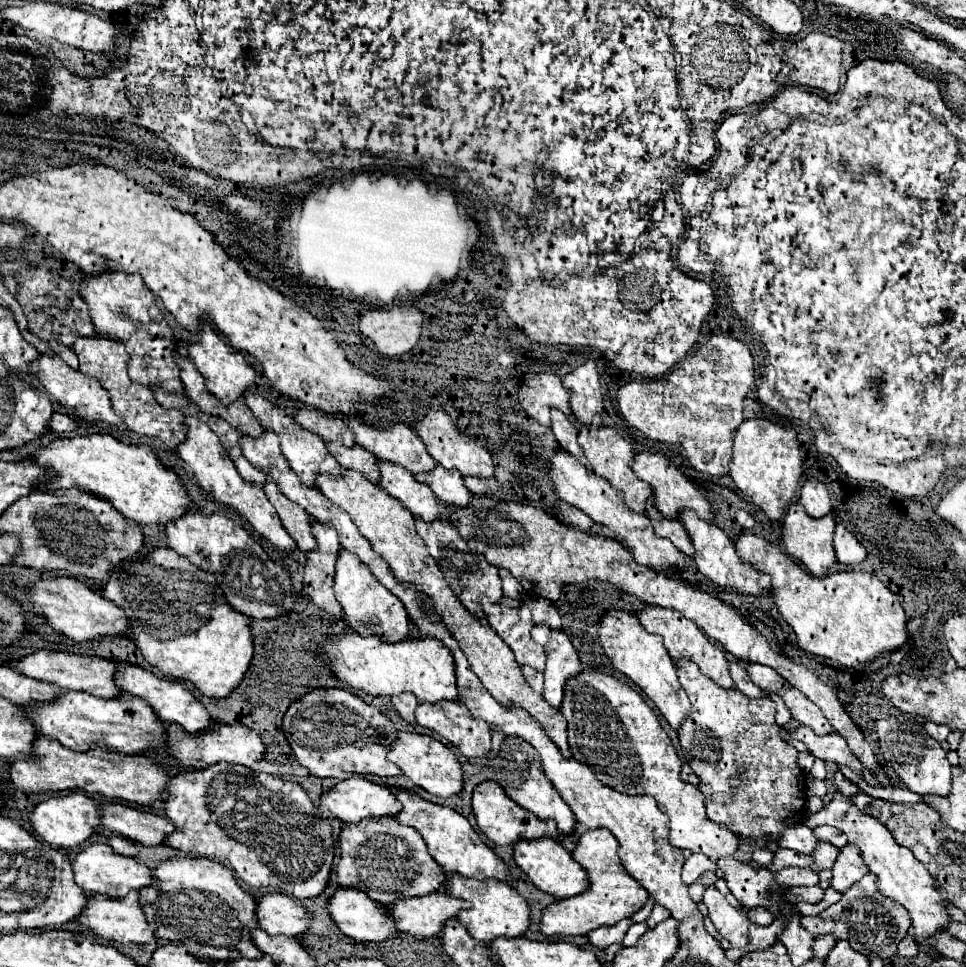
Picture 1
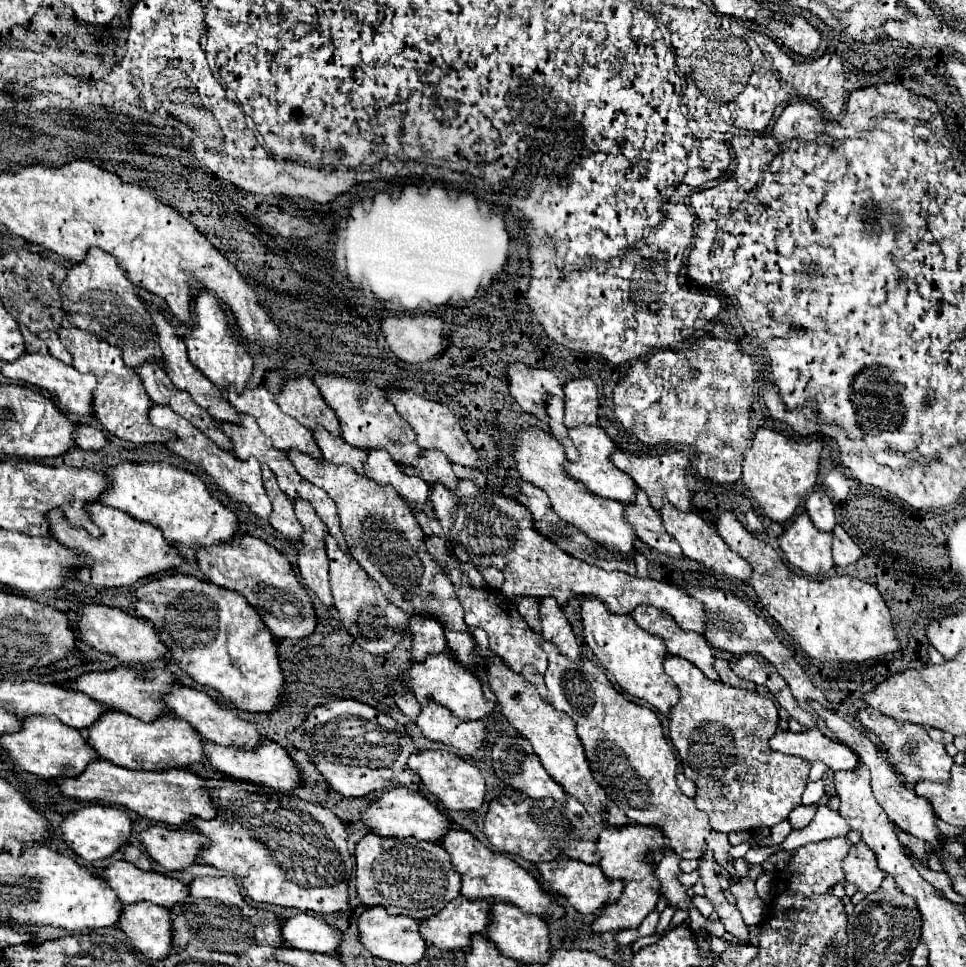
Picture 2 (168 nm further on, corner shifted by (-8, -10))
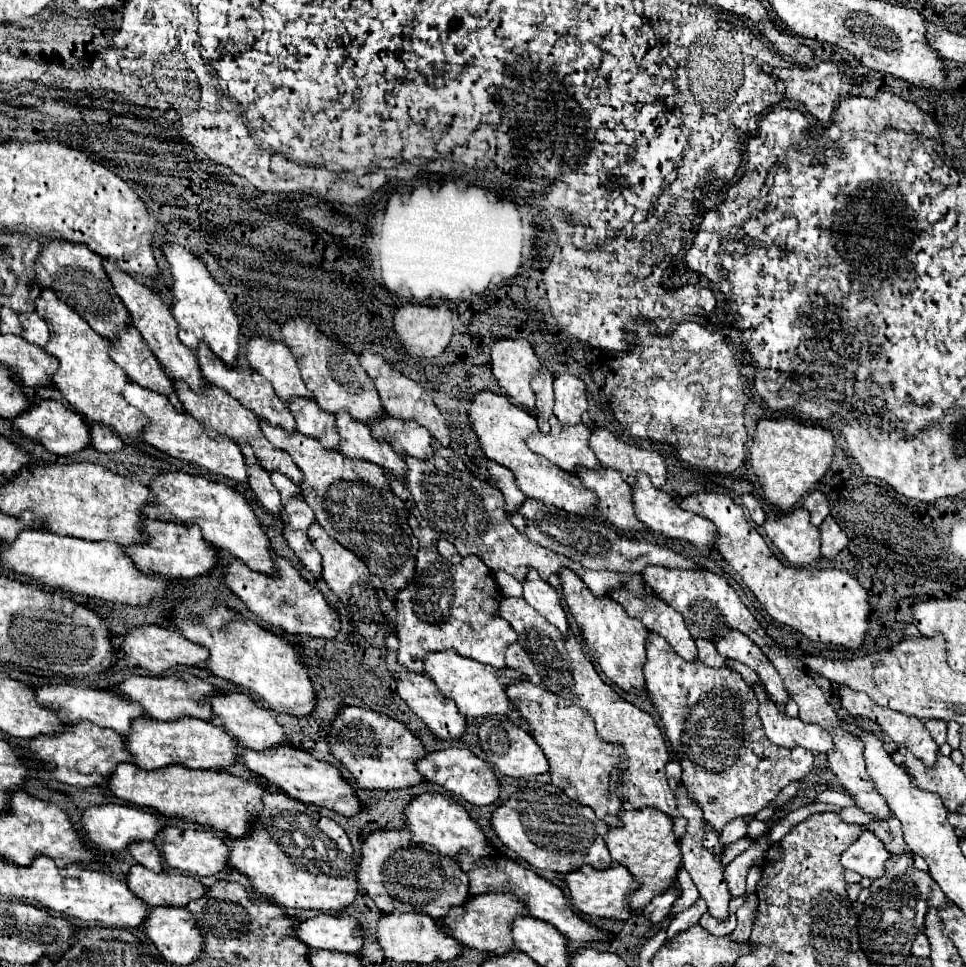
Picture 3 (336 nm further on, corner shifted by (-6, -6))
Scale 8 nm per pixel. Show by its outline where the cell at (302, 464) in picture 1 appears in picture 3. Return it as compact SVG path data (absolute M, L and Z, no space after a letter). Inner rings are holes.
M206 344L198 350L196 358L198 358L198 362L200 362L200 370L202 370L204 378L206 378L210 384L214 384L214 386L226 390L230 396L234 396L236 400L240 400L248 410L252 410L258 418L264 418L268 424L272 424L272 426L282 426L288 434L296 434L296 420L294 420L294 416L292 416L288 404L276 398L276 394L274 394L270 382L266 382L266 378L262 378L262 376L256 374L254 370L242 370L242 368L238 368L238 366L236 366L236 368L228 368L224 362L218 362L218 358L214 358L214 354L210 354L210 348L208 348Z

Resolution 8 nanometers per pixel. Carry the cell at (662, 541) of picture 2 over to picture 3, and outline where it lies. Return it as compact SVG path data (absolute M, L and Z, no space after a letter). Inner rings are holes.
M600 468L600 470L578 470L578 478L600 498L600 512L620 530L648 530L638 522L634 512L634 500L630 484L618 474L618 470Z

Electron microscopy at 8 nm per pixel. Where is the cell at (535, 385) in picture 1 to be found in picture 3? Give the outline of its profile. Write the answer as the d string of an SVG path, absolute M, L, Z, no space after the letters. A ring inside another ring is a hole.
M498 340L492 346L492 374L504 392L520 406L532 410L536 406L530 382L542 368L528 340Z

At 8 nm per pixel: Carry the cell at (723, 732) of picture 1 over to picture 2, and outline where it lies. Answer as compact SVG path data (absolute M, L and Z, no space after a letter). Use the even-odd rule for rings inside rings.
M666 654L664 672L674 680L680 700L668 714L670 740L676 746L684 774L696 784L696 806L708 814L710 828L716 832L742 832L760 826L774 826L788 818L788 814L800 806L802 792L808 784L810 762L798 756L774 752L768 746L770 736L776 732L778 712L770 698L760 692L748 692L742 688L728 686L724 682L712 682L696 666L684 658Z

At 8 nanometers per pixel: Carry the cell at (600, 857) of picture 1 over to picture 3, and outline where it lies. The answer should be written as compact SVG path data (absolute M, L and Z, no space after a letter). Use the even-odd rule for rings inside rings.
M630 810L620 816L622 826L608 828L604 842L610 850L610 856L614 862L628 868L628 872L634 876L634 880L640 884L626 900L628 906L634 912L640 912L654 896L664 894L674 878L678 868L682 866L682 856L678 848L678 840L672 832L672 818L668 814L662 814L658 810Z

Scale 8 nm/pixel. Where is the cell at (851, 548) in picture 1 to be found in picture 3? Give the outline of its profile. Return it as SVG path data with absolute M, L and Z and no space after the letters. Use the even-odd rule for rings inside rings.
M832 516L826 518L820 526L822 532L822 556L834 558L838 552L842 552L848 546L848 536L842 532L842 528L834 522Z

